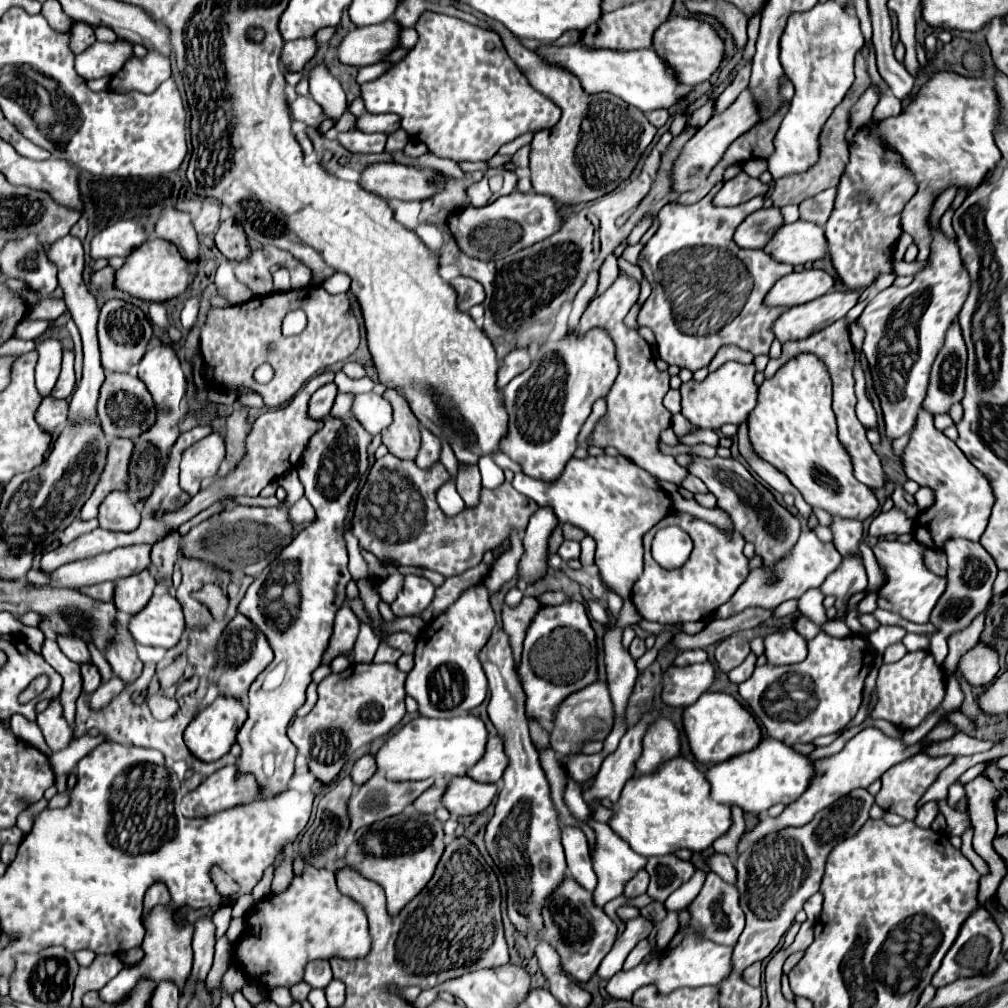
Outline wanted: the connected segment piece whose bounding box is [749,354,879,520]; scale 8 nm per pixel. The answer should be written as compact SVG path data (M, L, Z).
M813 354L795 356L789 360L789 364L783 364L773 378L759 386L759 402L749 416L749 442L761 460L769 462L789 478L789 482L803 494L809 506L823 508L825 512L837 514L841 518L865 520L879 508L879 502L873 496L873 490L855 480L849 456L837 442L837 424L831 410L831 384L829 370Z

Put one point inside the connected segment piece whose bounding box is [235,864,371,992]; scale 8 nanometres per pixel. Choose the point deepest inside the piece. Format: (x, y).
(311, 920)

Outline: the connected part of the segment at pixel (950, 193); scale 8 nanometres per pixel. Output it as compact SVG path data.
M951 186L942 192L936 199L930 216L931 224L933 224L935 228L940 226L940 219L953 202L955 195L956 188Z

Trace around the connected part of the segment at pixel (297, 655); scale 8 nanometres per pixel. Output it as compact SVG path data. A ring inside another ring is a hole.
M329 416L323 420L323 426L311 436L301 456L301 464L297 466L299 480L305 486L305 498L315 508L317 520L303 528L281 550L281 556L277 556L277 560L273 560L273 564L255 578L239 604L239 612L249 616L255 628L265 632L265 638L275 654L275 660L249 688L249 718L237 734L237 742L241 746L239 770L255 774L267 796L287 790L287 782L293 776L297 748L287 738L285 730L295 716L295 710L305 702L305 688L311 682L311 672L321 662L321 654L325 652L333 630L333 618L343 606L345 586L351 580L343 534L349 504L359 486L367 480L371 468L367 454L369 444L371 434L365 432L353 416ZM279 662L287 662L283 682L277 688L263 688L265 678Z

